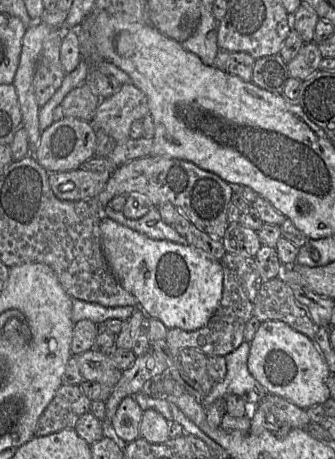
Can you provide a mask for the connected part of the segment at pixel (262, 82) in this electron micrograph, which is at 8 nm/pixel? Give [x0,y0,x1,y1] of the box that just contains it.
[252,53,289,94]

